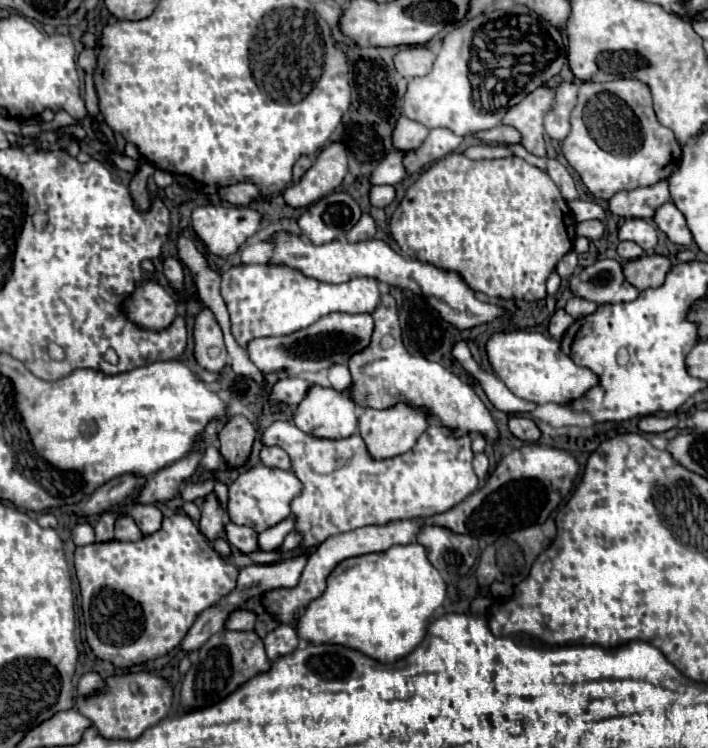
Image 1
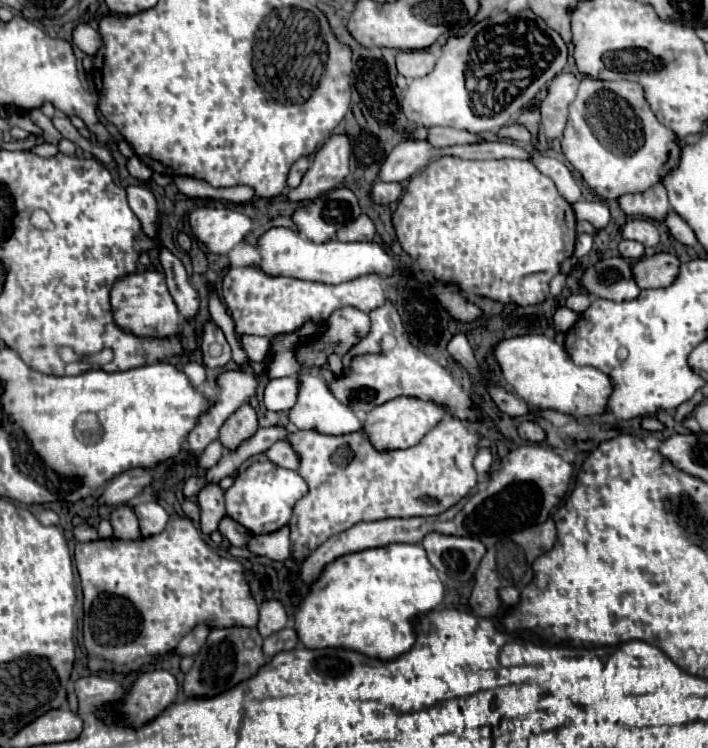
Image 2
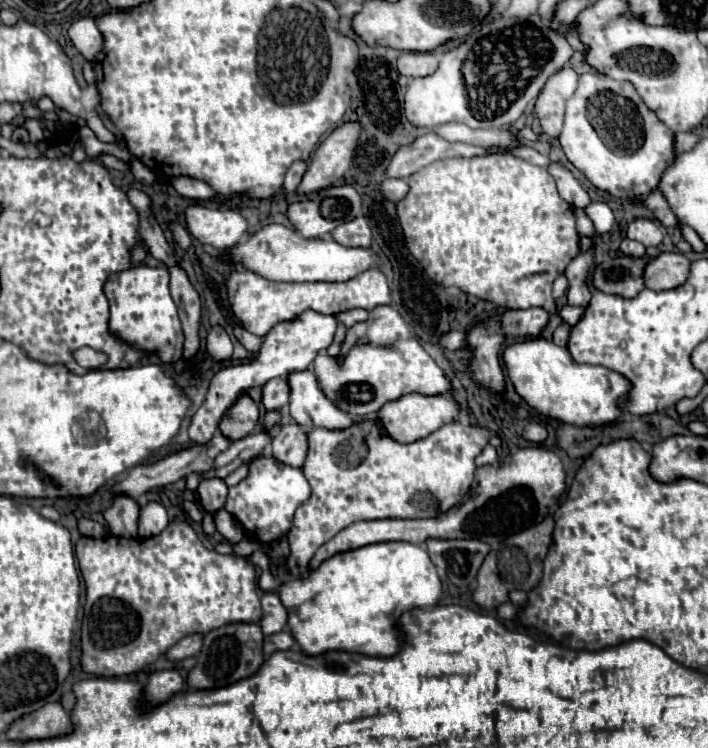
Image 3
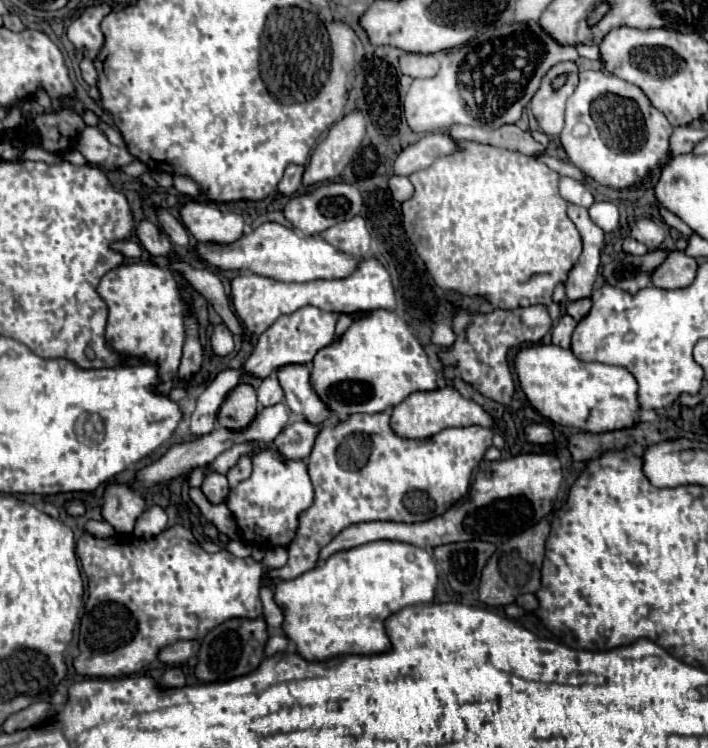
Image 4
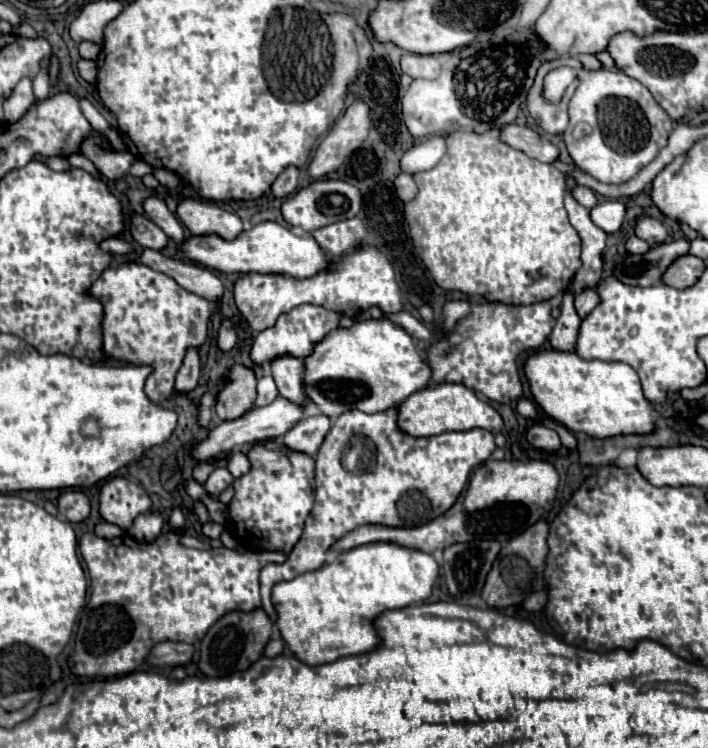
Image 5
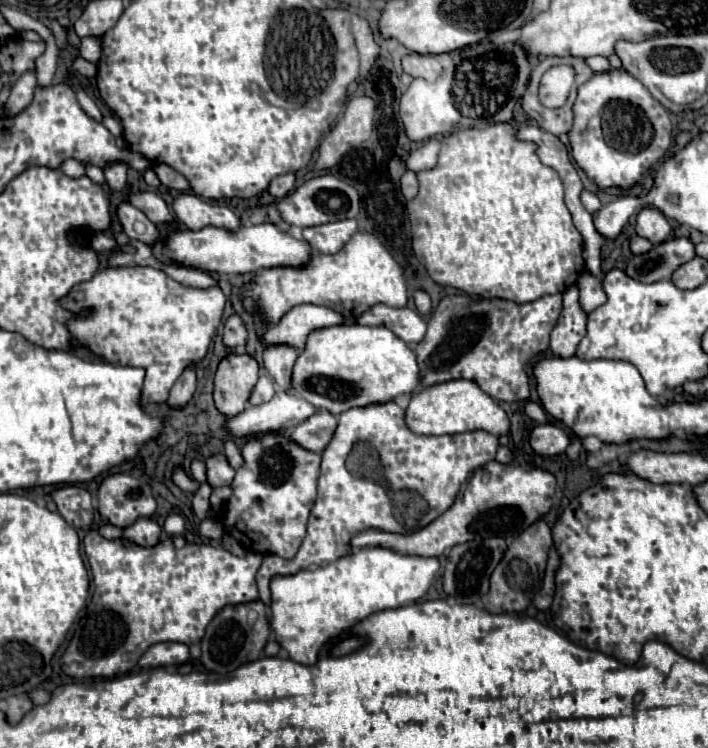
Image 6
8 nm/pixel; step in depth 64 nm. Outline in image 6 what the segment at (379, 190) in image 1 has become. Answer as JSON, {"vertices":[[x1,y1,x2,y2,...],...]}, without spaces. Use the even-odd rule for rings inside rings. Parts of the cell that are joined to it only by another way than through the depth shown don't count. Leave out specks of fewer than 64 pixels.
{"vertices":[[410,170,404,172,404,176,400,180,400,190,402,190,402,194,404,194,406,200,412,200,416,196,416,192,418,192,418,180,416,180,414,172,410,172]]}

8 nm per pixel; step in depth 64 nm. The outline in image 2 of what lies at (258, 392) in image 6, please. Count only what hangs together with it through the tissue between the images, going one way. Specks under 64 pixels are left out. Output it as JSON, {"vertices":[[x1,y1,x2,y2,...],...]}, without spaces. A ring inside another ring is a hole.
{"vertices":[[294,376,270,380,264,390,264,406,268,410,290,410,296,404,300,392,300,380]]}

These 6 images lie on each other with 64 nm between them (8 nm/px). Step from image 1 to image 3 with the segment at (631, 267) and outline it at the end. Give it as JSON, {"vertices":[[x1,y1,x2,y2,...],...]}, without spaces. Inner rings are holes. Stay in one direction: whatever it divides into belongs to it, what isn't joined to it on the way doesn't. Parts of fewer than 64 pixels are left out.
{"vertices":[[664,252,644,266,644,286,650,290,670,290,688,276,690,260,676,252]]}

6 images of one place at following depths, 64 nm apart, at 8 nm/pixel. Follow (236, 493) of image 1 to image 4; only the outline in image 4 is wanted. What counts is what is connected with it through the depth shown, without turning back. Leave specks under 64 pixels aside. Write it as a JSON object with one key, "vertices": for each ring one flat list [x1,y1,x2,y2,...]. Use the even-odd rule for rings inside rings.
{"vertices":[[260,450,252,456,252,464,252,476,230,490,226,506,234,514,246,542,272,548,288,546,298,528,298,514,306,510,314,498,306,462,286,460,276,450]]}

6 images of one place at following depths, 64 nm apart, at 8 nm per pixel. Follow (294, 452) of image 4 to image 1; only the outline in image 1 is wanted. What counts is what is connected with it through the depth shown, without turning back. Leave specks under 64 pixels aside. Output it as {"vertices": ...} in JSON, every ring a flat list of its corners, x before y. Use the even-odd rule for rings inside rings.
{"vertices":[[264,446,260,452,260,460,268,468,280,468,280,470,290,470,290,458,288,454,278,448,278,446]]}

